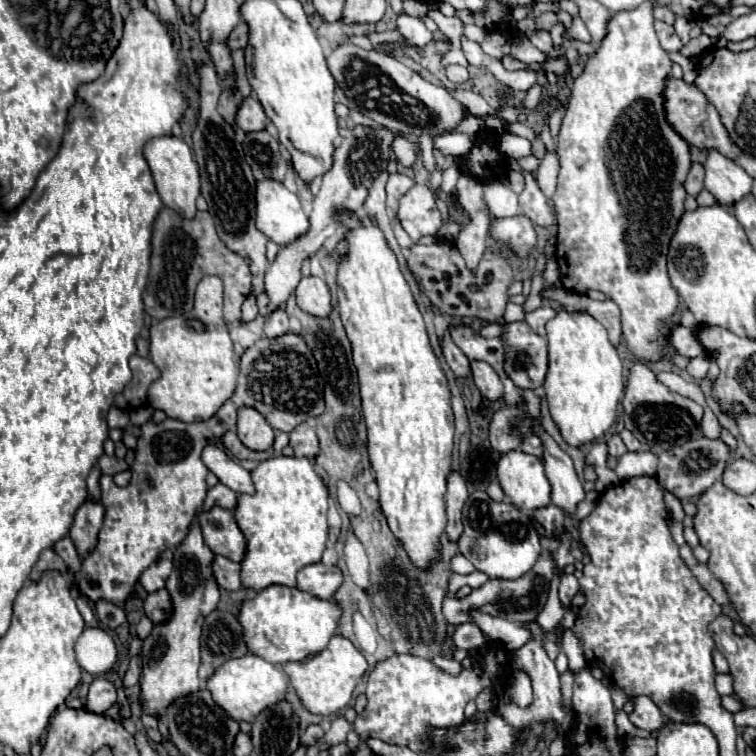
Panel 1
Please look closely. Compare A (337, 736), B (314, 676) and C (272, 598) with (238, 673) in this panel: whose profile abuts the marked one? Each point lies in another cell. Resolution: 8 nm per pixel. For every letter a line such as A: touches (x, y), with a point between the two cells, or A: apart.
A: apart
B: touches (283, 671)
C: touches (264, 658)

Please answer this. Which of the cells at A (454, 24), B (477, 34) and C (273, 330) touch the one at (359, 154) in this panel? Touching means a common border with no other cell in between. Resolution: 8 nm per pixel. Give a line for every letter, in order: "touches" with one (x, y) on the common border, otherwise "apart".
A: apart
B: apart
C: touches (274, 310)

